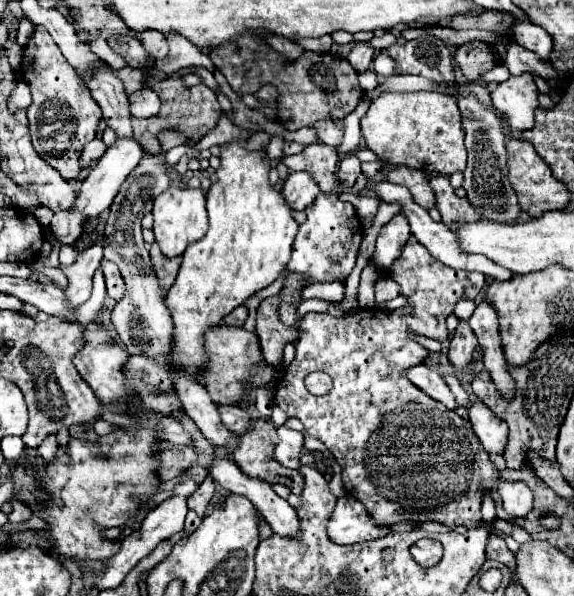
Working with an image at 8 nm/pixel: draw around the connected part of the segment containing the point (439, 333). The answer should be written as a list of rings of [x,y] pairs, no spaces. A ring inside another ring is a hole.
[[[414,237],[408,239],[408,243],[404,245],[400,257],[394,261],[392,271],[390,271],[388,275],[400,285],[400,295],[406,295],[406,297],[412,299],[412,309],[398,309],[398,311],[358,309],[358,311],[354,311],[354,313],[346,313],[344,317],[334,317],[334,315],[330,315],[330,313],[308,313],[308,315],[302,319],[302,323],[298,325],[300,337],[298,337],[298,341],[296,341],[296,357],[294,357],[294,361],[290,363],[290,367],[284,371],[284,375],[282,375],[282,377],[278,379],[278,383],[276,383],[276,389],[274,389],[276,405],[278,405],[288,417],[300,419],[302,425],[304,425],[304,429],[306,429],[306,433],[312,435],[312,437],[316,437],[316,439],[320,439],[320,441],[324,443],[326,451],[336,459],[336,463],[338,463],[340,469],[342,469],[342,483],[344,483],[344,489],[346,489],[348,495],[356,497],[358,501],[360,501],[362,493],[364,493],[366,497],[372,497],[372,499],[374,499],[374,505],[376,505],[374,519],[376,519],[378,525],[382,525],[382,523],[398,523],[398,521],[418,521],[418,523],[424,523],[424,521],[438,521],[438,523],[444,523],[444,525],[448,525],[448,527],[466,525],[466,527],[470,529],[470,527],[478,527],[478,525],[480,525],[480,505],[482,505],[482,521],[484,521],[484,525],[492,525],[494,519],[496,519],[496,513],[494,513],[494,501],[492,501],[492,497],[490,497],[488,493],[492,493],[494,487],[496,487],[496,491],[498,491],[498,495],[500,495],[500,499],[502,499],[504,509],[506,509],[510,515],[514,515],[514,517],[524,517],[524,515],[528,515],[528,513],[532,511],[532,501],[534,501],[532,489],[526,489],[524,483],[510,483],[510,481],[502,481],[502,479],[500,479],[500,471],[492,465],[492,461],[488,459],[488,453],[484,453],[484,449],[482,449],[478,437],[474,435],[470,423],[464,419],[464,417],[468,417],[468,415],[466,415],[466,407],[468,407],[472,401],[470,401],[466,389],[460,385],[460,381],[458,381],[456,373],[452,371],[452,367],[450,367],[450,371],[448,371],[448,365],[442,361],[442,353],[438,353],[438,355],[430,353],[430,357],[438,357],[438,361],[434,363],[434,369],[442,375],[442,379],[448,383],[448,387],[452,387],[452,393],[454,393],[454,397],[456,397],[456,401],[458,401],[456,411],[446,409],[442,403],[438,403],[438,401],[434,401],[432,397],[428,397],[426,393],[422,393],[422,391],[420,391],[416,385],[412,385],[408,379],[400,377],[400,369],[402,369],[402,367],[422,363],[422,361],[428,357],[428,349],[424,349],[422,345],[418,345],[416,341],[412,341],[412,339],[408,337],[408,331],[414,331],[414,333],[418,333],[418,335],[426,335],[426,337],[444,341],[444,339],[448,337],[446,317],[454,311],[454,305],[456,305],[456,301],[458,301],[460,297],[474,299],[474,297],[480,293],[480,289],[482,289],[482,285],[484,285],[484,275],[482,275],[482,273],[476,273],[476,271],[452,269],[452,267],[448,267],[448,265],[436,261],[436,259],[428,253],[428,249],[426,249],[424,245],[420,245]],[[312,371],[323,371],[332,377],[334,387],[332,387],[332,391],[330,391],[328,395],[312,395],[312,393],[308,393],[308,389],[304,387],[304,377],[306,377],[308,373],[312,373]]]

